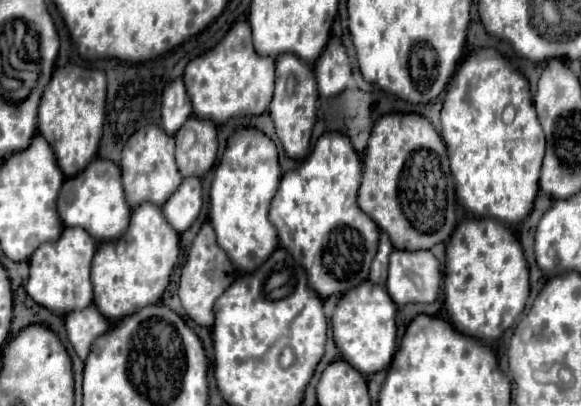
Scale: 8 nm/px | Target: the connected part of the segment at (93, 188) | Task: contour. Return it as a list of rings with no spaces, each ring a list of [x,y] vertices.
[[[94,158],[82,174],[66,178],[58,196],[58,214],[64,226],[80,226],[98,242],[120,238],[130,220],[130,206],[124,198],[120,168],[110,160]]]

